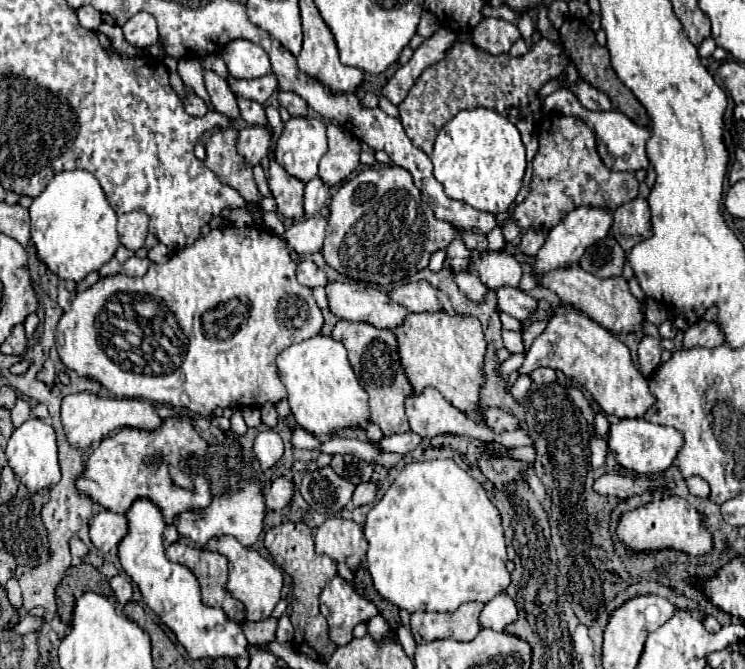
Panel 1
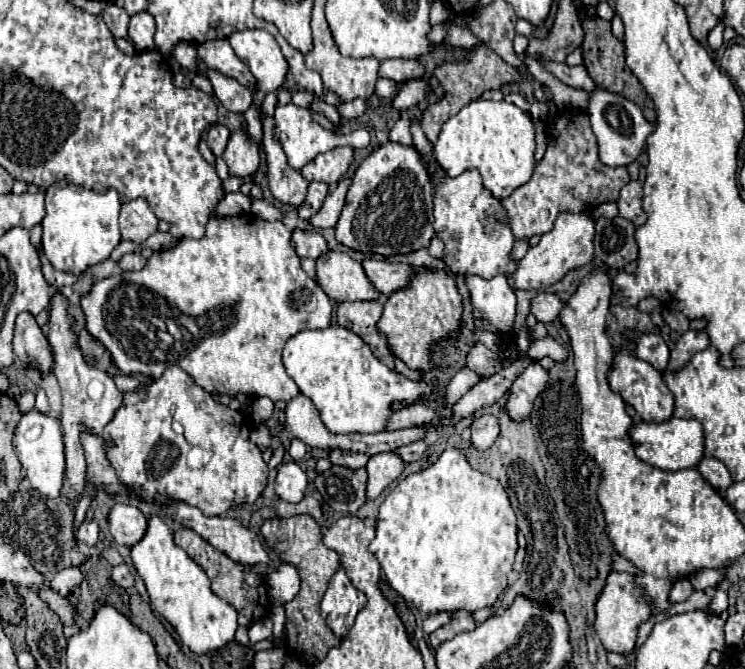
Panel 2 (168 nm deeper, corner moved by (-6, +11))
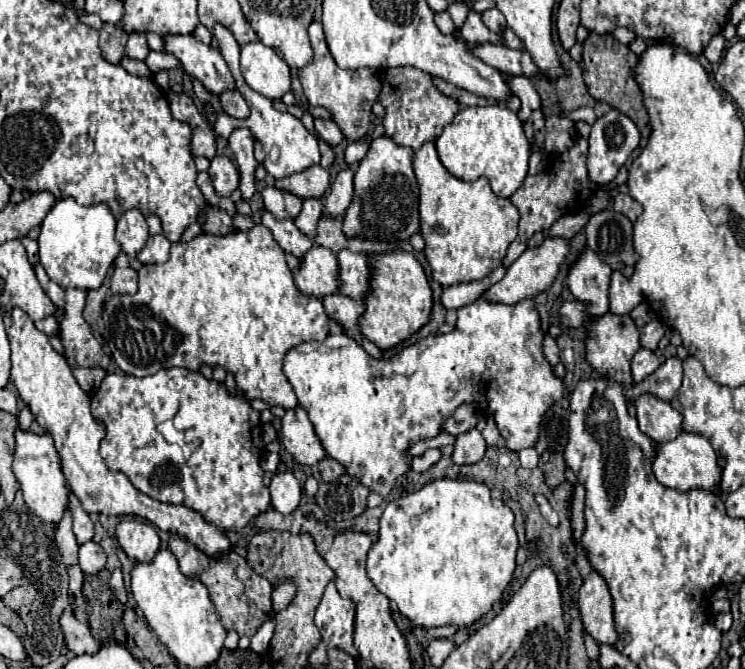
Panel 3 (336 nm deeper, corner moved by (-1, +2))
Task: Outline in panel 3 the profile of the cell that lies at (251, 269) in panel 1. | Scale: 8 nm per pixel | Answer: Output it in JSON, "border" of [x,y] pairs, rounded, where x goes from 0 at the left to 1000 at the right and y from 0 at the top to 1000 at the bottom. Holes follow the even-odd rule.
{"border":[[[354,336],[303,351],[268,348],[252,363],[234,363],[228,387],[215,396],[193,396],[188,402],[185,435],[180,441],[158,441],[158,450],[177,492],[158,492],[158,468],[150,471],[145,447],[137,462],[137,480],[142,486],[137,504],[148,513],[153,543],[169,561],[196,564],[231,549],[268,555],[271,546],[285,552],[295,546],[303,558],[314,561],[317,578],[330,596],[352,596],[362,608],[376,605],[392,611],[400,605],[379,558],[381,528],[408,510],[435,510],[440,501],[440,471],[432,450],[400,435],[392,405],[384,396],[384,378],[373,372],[362,342]]]}

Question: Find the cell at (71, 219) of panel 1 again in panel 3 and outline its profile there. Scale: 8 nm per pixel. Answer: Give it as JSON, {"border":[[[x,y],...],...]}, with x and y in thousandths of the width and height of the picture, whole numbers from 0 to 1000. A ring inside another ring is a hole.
{"border":[[[97,294],[89,297],[78,297],[70,312],[64,315],[64,321],[59,324],[56,336],[54,336],[54,354],[51,354],[51,366],[54,366],[54,393],[62,402],[64,414],[78,423],[83,432],[91,429],[105,429],[105,432],[132,432],[142,414],[145,399],[153,393],[156,381],[161,378],[161,366],[153,357],[153,342],[156,342],[156,327],[148,315],[148,309],[142,303],[132,303],[132,306],[118,306],[110,309],[105,306]]]}

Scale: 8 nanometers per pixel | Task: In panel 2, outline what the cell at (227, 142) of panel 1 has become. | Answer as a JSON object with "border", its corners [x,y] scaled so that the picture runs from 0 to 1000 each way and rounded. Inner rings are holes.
{"border":[[[289,185],[289,188],[281,191],[275,212],[283,221],[283,227],[294,236],[299,230],[299,221],[305,218],[305,209],[307,209],[307,194],[302,188],[297,188],[297,185]]]}

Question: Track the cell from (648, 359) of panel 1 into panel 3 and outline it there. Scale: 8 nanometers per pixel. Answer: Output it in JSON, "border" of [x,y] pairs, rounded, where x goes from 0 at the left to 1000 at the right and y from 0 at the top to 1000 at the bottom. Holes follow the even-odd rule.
{"border":[[[859,522],[848,537],[848,567],[851,572],[862,572],[872,558],[886,549],[886,537],[872,522]]]}

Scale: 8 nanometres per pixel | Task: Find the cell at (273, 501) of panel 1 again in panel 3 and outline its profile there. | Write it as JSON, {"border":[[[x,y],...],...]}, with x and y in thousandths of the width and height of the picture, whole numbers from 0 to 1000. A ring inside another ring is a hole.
{"border":[[[379,704],[365,713],[362,743],[365,743],[368,761],[376,764],[379,770],[387,770],[400,758],[405,743],[405,728],[389,704]]]}

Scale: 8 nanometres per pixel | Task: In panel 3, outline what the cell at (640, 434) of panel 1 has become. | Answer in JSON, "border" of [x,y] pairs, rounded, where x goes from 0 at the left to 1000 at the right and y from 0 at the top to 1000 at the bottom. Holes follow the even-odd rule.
{"border":[[[915,644],[902,659],[881,662],[878,677],[881,680],[875,689],[875,701],[878,701],[878,713],[883,716],[883,722],[910,731],[910,734],[923,734],[929,728],[961,734],[961,725],[966,722],[966,698],[961,689],[961,677],[953,665],[953,659],[948,659],[948,653]]]}

